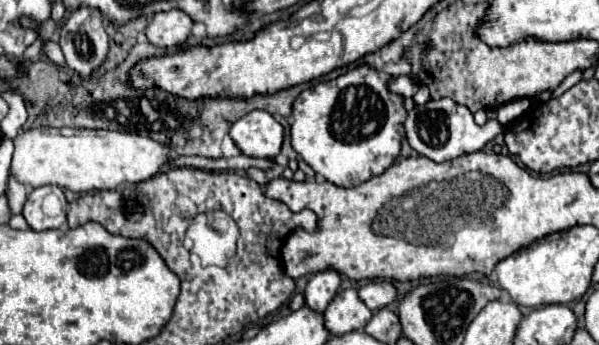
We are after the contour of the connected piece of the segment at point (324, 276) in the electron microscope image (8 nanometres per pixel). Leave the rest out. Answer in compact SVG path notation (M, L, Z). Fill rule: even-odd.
M335 270L313 274L305 288L305 304L315 312L323 312L329 306L329 300L333 300L333 296L337 294L339 284L341 276Z

